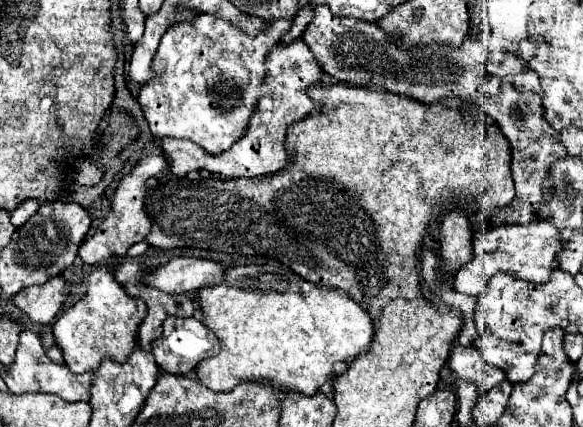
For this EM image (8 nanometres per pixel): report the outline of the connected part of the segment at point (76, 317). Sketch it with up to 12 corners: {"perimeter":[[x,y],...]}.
{"perimeter":[[106,265],[76,285],[82,299],[52,325],[76,373],[124,361],[146,303]]}

